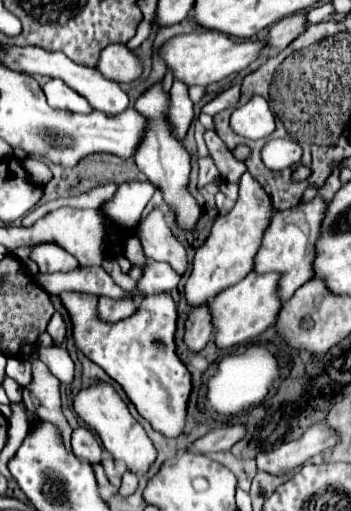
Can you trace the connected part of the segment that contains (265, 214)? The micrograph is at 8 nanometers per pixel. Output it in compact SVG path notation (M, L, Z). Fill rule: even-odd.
M245 172L239 180L239 198L235 206L225 214L219 216L211 228L209 238L193 258L193 270L185 284L185 300L189 308L197 308L207 304L215 294L221 290L237 284L253 270L253 254L261 246L261 234L271 222L271 198L261 190L259 182Z

